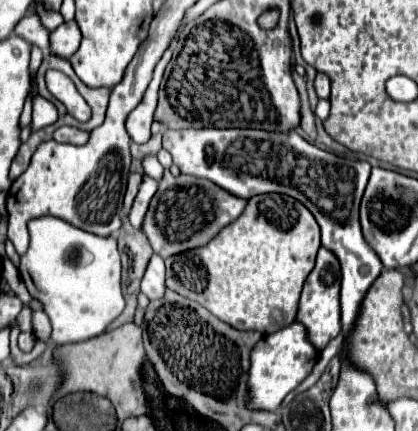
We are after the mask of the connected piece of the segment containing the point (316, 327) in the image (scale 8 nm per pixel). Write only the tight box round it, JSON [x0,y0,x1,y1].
[296,245,342,349]

